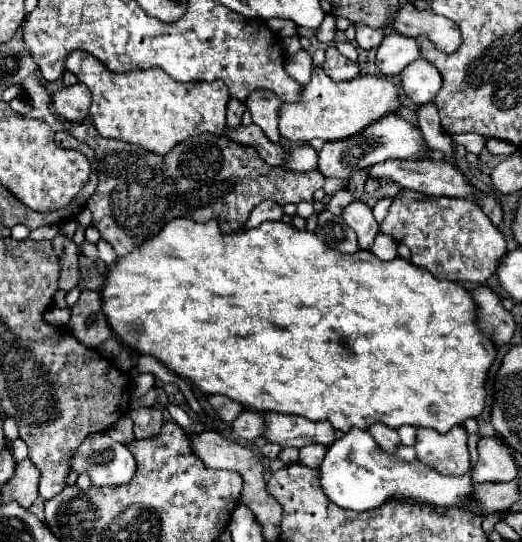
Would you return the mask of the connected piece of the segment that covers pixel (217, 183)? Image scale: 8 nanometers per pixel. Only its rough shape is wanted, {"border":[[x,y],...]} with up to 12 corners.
{"border":[[200,134],[166,156],[96,152],[86,208],[118,258],[174,218],[244,228],[262,200],[312,202],[318,170]]}

